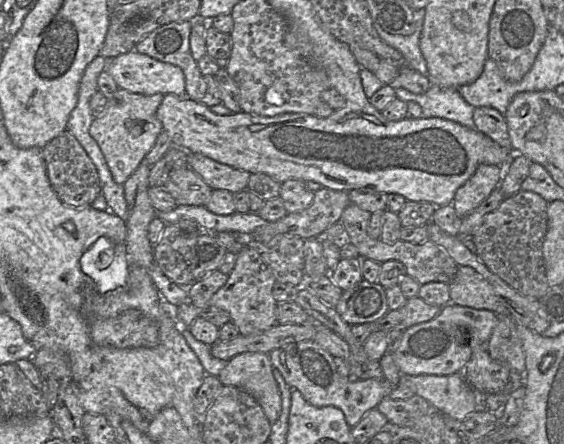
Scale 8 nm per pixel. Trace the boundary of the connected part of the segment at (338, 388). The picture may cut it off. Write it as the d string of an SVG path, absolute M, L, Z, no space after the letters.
M313 340L286 344L268 353L271 363L283 376L286 383L301 392L308 403L316 407L334 406L345 415L352 428L364 414L377 408L380 401L388 396L393 385L384 379L353 379L341 377L336 370L334 357Z

